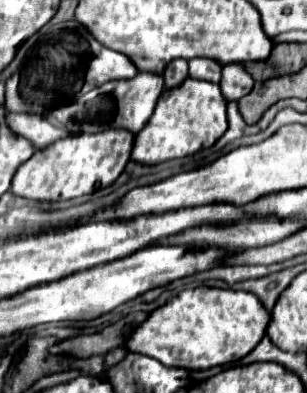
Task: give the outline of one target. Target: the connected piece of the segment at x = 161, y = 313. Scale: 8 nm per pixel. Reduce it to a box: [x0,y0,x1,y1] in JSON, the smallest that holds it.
[124,287,268,371]

